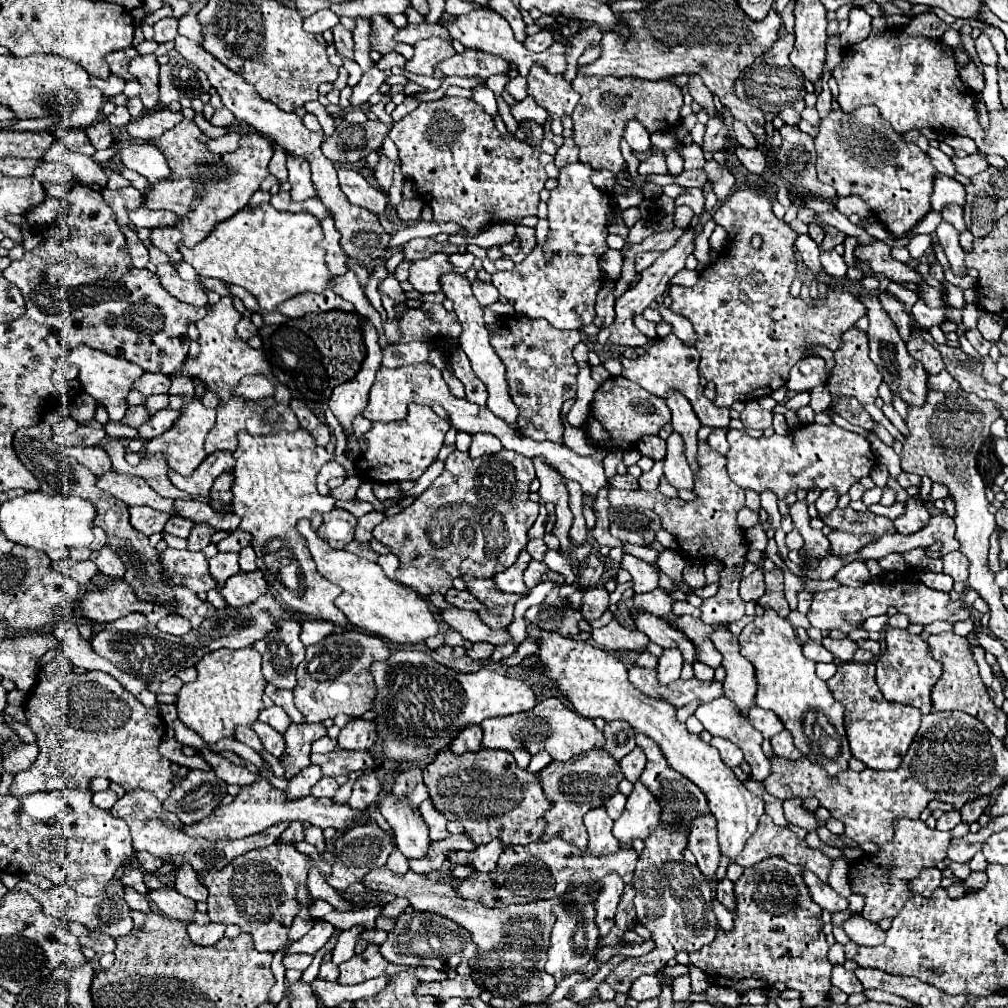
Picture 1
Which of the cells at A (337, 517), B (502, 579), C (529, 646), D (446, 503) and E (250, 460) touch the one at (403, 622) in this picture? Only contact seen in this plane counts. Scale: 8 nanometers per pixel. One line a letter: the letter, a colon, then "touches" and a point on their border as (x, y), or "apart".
A: touches (327, 542)
B: apart
C: apart
D: touches (410, 588)
E: touches (318, 571)

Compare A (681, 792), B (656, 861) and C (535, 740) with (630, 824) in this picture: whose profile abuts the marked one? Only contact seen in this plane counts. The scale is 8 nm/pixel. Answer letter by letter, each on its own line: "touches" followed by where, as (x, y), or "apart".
A: touches (654, 798)
B: touches (652, 831)
C: apart

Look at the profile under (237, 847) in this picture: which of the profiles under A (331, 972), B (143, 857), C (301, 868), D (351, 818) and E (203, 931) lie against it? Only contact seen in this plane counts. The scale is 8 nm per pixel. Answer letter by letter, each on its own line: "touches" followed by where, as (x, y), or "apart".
A: apart
B: touches (150, 854)
C: touches (236, 856)
D: touches (231, 838)
E: apart

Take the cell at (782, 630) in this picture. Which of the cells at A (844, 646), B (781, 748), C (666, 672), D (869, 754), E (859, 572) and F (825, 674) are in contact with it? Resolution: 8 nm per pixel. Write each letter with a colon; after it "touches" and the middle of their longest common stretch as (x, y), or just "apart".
A: apart
B: touches (793, 741)
C: apart
D: touches (843, 717)
E: apart
F: touches (817, 675)

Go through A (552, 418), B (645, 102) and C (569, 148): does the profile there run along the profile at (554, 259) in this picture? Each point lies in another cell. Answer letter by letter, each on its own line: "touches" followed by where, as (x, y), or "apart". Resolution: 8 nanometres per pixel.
A: touches (547, 321)
B: touches (588, 164)
C: touches (568, 164)

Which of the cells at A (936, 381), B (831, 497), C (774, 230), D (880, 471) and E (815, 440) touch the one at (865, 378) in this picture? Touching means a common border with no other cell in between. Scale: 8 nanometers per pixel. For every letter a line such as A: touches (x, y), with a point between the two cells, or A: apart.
A: apart
B: apart
C: touches (842, 335)
D: apart
E: apart

